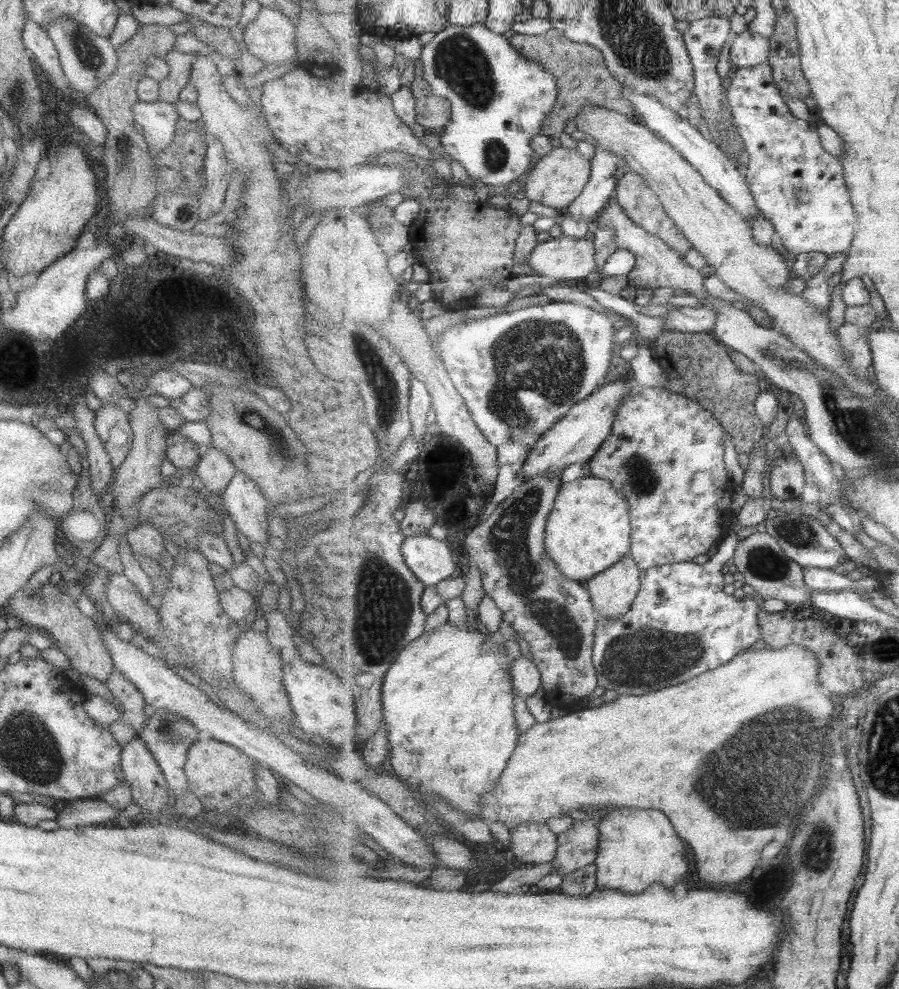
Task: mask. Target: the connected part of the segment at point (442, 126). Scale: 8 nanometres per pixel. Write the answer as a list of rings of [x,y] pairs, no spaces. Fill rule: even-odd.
[[[425,78],[414,81],[412,92],[416,98],[416,122],[433,134],[433,138],[441,140],[452,120],[452,101],[436,95],[434,87]]]

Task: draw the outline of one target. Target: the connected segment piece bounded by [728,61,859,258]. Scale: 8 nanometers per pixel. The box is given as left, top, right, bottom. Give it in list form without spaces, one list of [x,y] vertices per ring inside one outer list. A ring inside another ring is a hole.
[[[771,61],[755,68],[739,69],[734,80],[729,81],[729,98],[733,115],[746,140],[750,164],[746,175],[758,208],[776,226],[787,249],[796,255],[824,252],[832,258],[835,254],[851,250],[859,228],[859,213],[848,186],[843,159],[824,148],[823,137],[817,123],[794,116],[784,93],[776,84]]]

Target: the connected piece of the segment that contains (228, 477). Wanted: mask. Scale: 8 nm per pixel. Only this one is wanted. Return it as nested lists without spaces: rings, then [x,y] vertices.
[[[211,445],[203,450],[201,458],[196,464],[196,473],[207,488],[207,493],[220,497],[232,480],[237,468],[234,463],[222,452],[222,450]]]

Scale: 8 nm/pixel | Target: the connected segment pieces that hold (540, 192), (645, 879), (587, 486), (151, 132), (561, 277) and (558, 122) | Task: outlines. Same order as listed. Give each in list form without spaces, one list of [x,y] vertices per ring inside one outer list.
[[[563,146],[556,147],[536,163],[533,170],[530,172],[527,183],[523,186],[523,189],[525,190],[526,198],[541,202],[546,206],[551,206],[563,215],[571,204],[587,189],[588,183],[591,182],[592,175],[593,161],[587,160],[580,150]]]
[[[624,808],[614,814],[607,813],[602,821],[601,845],[597,864],[599,866],[599,891],[620,890],[622,892],[642,893],[652,884],[668,884],[674,890],[676,882],[690,870],[690,858],[686,842],[678,836],[672,820],[660,810],[640,810],[640,808]]]
[[[594,476],[566,482],[548,520],[546,544],[564,575],[587,583],[618,564],[632,548],[632,511],[611,480]]]
[[[136,101],[132,107],[134,120],[142,126],[146,132],[150,157],[156,157],[162,153],[162,149],[168,147],[176,136],[176,121],[180,120],[180,114],[176,106],[170,102]]]
[[[562,235],[558,238],[550,238],[545,243],[539,243],[529,263],[539,273],[538,276],[555,278],[560,282],[578,279],[588,281],[594,272],[599,270],[596,256],[595,241],[586,240],[586,237],[578,239],[572,236]]]
[[[556,27],[542,35],[513,33],[510,39],[518,51],[547,66],[547,70],[554,73],[559,80],[559,100],[547,122],[544,123],[544,135],[551,137],[553,134],[564,132],[570,118],[580,114],[580,110],[586,108],[588,104],[610,108],[637,120],[641,118],[638,110],[634,108],[636,104],[632,104],[624,94],[625,86],[611,74],[604,53],[593,44],[574,42]]]

